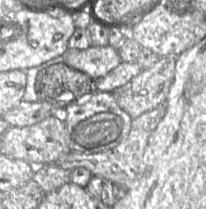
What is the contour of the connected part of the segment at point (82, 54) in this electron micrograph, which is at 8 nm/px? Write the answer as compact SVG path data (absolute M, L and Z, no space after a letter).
M90 46L86 49L68 48L63 54L64 63L86 73L94 80L105 76L122 61L112 46Z

